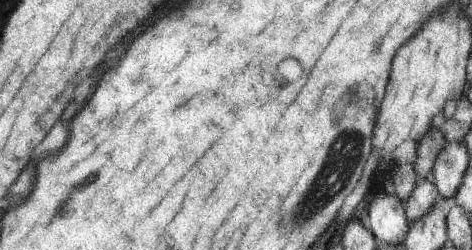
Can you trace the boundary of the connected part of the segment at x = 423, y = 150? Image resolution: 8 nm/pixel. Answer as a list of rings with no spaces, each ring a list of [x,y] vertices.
[[[434,127],[428,131],[427,136],[417,142],[417,159],[413,166],[419,178],[431,176],[439,152],[447,145],[447,142],[442,132]]]

